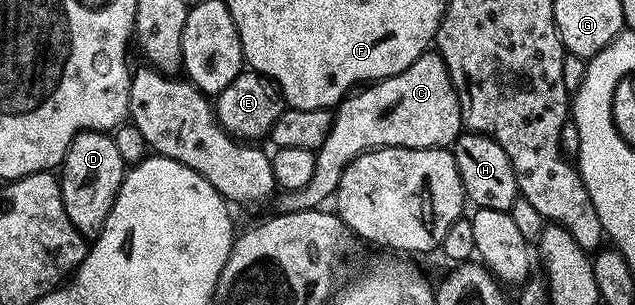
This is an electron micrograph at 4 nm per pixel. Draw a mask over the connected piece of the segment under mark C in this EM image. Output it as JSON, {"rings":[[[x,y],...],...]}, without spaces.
{"rings":[[[427,51],[412,63],[403,73],[395,77],[385,77],[383,81],[375,81],[351,92],[342,98],[340,104],[333,110],[334,122],[330,128],[328,139],[315,152],[315,174],[304,187],[299,190],[283,192],[277,198],[277,208],[281,212],[304,211],[325,206],[326,200],[333,198],[338,192],[340,175],[344,175],[344,167],[352,163],[362,153],[370,149],[387,149],[388,147],[404,147],[405,149],[441,149],[453,146],[454,140],[464,131],[460,99],[454,89],[452,79],[448,75],[448,67],[437,51]]]}

